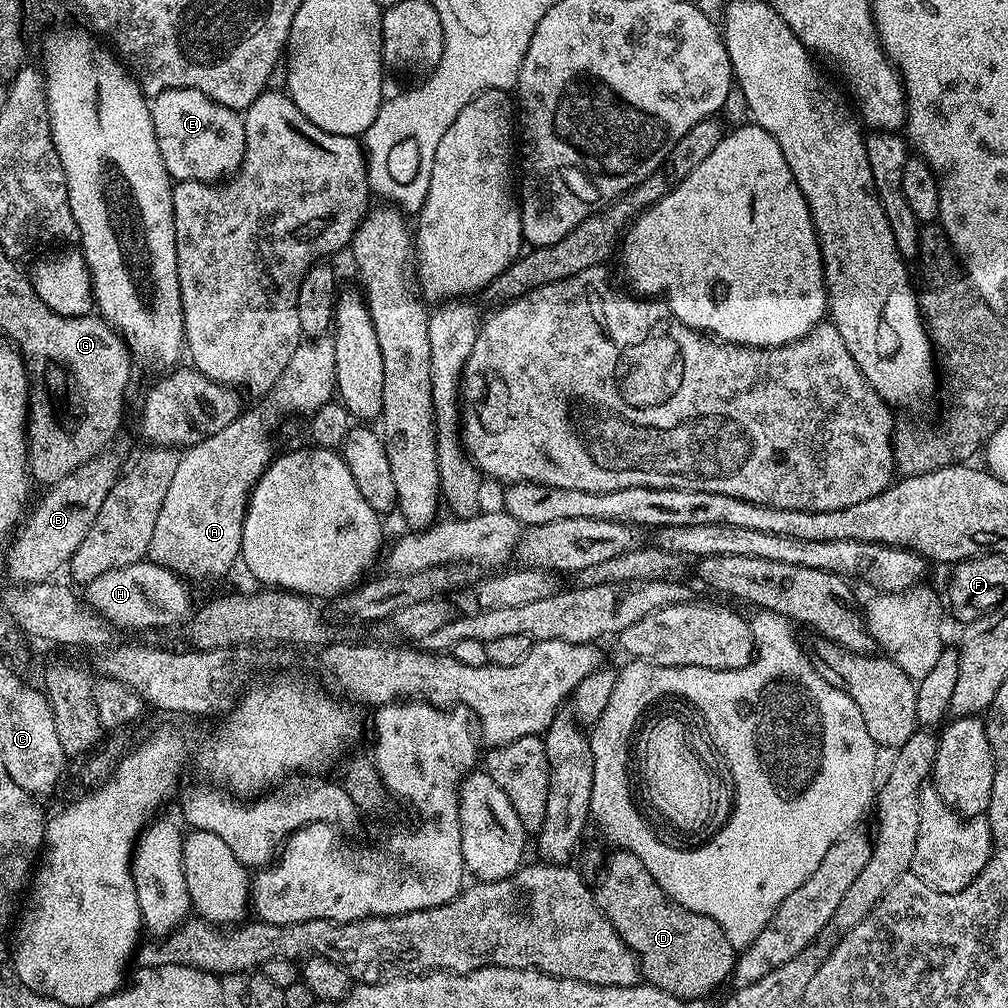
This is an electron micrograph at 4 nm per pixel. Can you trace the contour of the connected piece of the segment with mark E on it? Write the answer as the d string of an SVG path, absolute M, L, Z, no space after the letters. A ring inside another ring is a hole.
M167 88L151 97L152 121L154 134L158 138L158 154L162 154L162 162L173 181L203 180L205 182L220 182L231 177L240 169L244 157L244 118L235 108L222 106L212 100L202 90L193 88Z

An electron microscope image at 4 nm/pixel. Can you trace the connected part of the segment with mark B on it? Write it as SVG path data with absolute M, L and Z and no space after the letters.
M112 450L99 452L66 474L66 478L51 485L45 491L48 493L36 505L31 505L26 519L15 529L16 537L8 548L8 576L13 585L40 584L43 580L51 580L63 564L65 567L71 561L74 550L82 546L82 538L86 538L90 526L94 526L98 510L102 510L102 502L106 499L104 484L114 486L121 471L122 463Z

